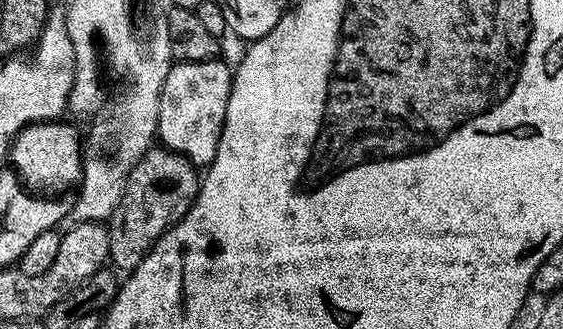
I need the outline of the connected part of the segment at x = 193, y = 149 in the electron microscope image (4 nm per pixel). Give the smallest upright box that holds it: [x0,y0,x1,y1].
[155,57,234,169]

